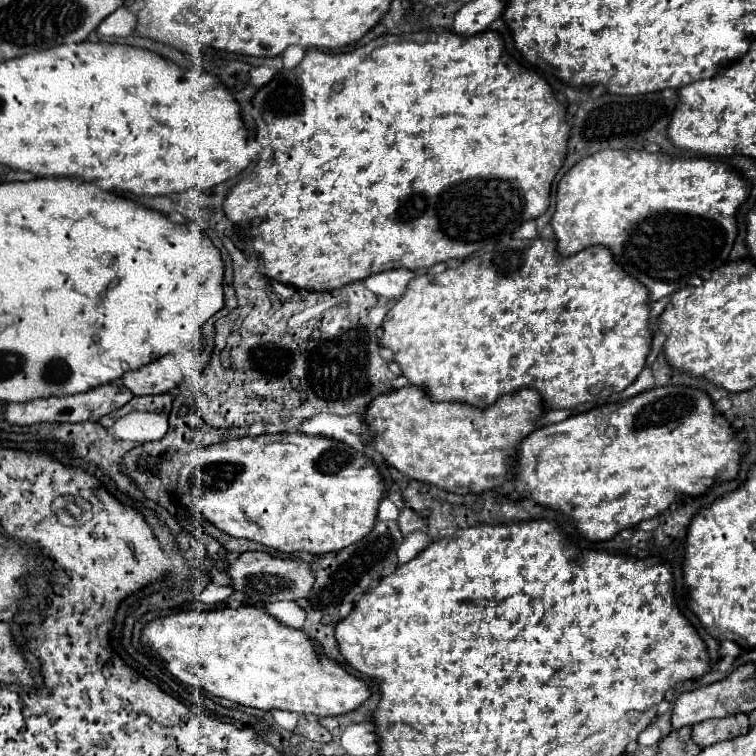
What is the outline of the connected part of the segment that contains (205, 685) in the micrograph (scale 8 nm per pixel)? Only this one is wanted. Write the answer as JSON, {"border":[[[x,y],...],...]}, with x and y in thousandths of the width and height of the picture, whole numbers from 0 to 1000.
{"border":[[[316,802],[316,804],[288,803],[279,807],[234,808],[224,815],[210,815],[192,825],[187,833],[187,852],[197,857],[218,884],[238,902],[261,913],[271,913],[343,939],[382,939],[393,944],[414,947],[448,947],[470,939],[488,923],[488,910],[480,899],[464,894],[440,873],[425,868],[414,849],[390,831],[369,825],[348,804]]]}

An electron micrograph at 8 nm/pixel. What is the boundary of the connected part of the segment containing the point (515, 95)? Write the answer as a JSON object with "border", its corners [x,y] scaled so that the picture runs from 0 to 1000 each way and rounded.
{"border":[[[649,40],[620,50],[597,42],[536,42],[496,50],[485,61],[454,71],[409,66],[396,87],[364,101],[337,124],[335,159],[343,212],[335,228],[303,251],[295,267],[295,280],[311,299],[324,302],[335,331],[343,336],[343,360],[348,360],[348,365],[409,386],[435,386],[509,357],[536,354],[549,360],[589,344],[615,344],[665,315],[676,315],[692,294],[708,291],[724,278],[729,241],[747,212],[753,183],[747,140],[734,132],[729,114],[713,95],[692,90],[679,74],[673,74],[665,50]]]}

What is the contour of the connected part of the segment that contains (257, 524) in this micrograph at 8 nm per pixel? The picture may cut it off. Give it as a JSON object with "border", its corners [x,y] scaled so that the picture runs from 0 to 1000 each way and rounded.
{"border":[[[396,571],[345,574],[253,598],[229,653],[239,669],[263,675],[308,712],[337,714],[372,733],[433,733],[491,704],[507,635],[480,598],[454,585]]]}

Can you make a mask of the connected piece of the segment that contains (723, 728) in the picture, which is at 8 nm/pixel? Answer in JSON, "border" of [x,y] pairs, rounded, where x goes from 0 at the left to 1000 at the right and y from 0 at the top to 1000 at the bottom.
{"border":[[[972,944],[972,947],[919,958],[914,966],[914,976],[919,976],[919,984],[933,989],[956,979],[972,979],[975,974],[983,974],[988,968],[991,968],[988,944]]]}

